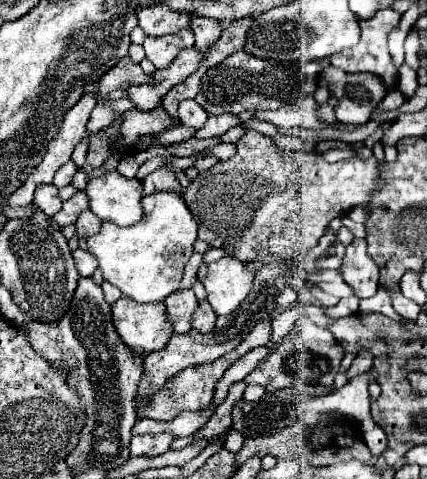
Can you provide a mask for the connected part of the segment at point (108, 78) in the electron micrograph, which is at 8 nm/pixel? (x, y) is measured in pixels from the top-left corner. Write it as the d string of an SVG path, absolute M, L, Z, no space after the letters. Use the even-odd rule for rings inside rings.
M122 58L112 70L108 70L102 80L98 82L98 92L106 98L106 100L120 100L126 98L126 90L130 86L138 86L144 82L154 82L148 74L144 74L144 70L134 64L128 58Z

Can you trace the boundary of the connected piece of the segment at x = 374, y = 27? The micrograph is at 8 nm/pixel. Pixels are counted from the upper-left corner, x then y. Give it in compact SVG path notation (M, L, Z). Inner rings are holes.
M378 10L372 18L360 20L360 28L362 28L360 42L350 50L332 54L328 58L330 64L342 68L344 72L368 72L370 70L372 74L376 74L384 82L386 88L394 88L396 86L396 68L390 54L388 54L388 34L398 26L400 18L402 16L396 10ZM384 56L388 56L388 58L384 58Z

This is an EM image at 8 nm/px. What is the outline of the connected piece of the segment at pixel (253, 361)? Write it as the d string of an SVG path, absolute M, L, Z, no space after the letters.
M258 346L258 348L254 348L254 350L250 350L248 354L244 354L236 364L232 364L226 372L224 372L224 376L218 380L218 384L216 384L216 392L214 392L214 406L218 406L224 398L226 398L226 392L228 392L228 388L234 384L234 382L240 382L240 380L244 380L244 376L264 358L268 354L268 348L266 346Z

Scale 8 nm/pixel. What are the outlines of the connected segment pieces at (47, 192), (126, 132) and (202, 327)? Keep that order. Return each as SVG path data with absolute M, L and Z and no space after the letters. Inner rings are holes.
M54 184L38 186L38 190L34 194L34 204L38 208L42 208L48 216L54 216L60 210L60 206L62 206L62 200L58 196L58 188Z
M158 106L150 112L146 110L128 110L124 112L124 124L122 124L122 134L120 134L120 142L126 146L132 146L140 136L148 136L148 134L158 134L162 130L166 130L170 126L170 118L168 114Z
M202 300L198 310L194 312L194 322L192 326L198 330L198 332L210 332L214 328L214 322L216 322L216 314L210 306L208 300Z

